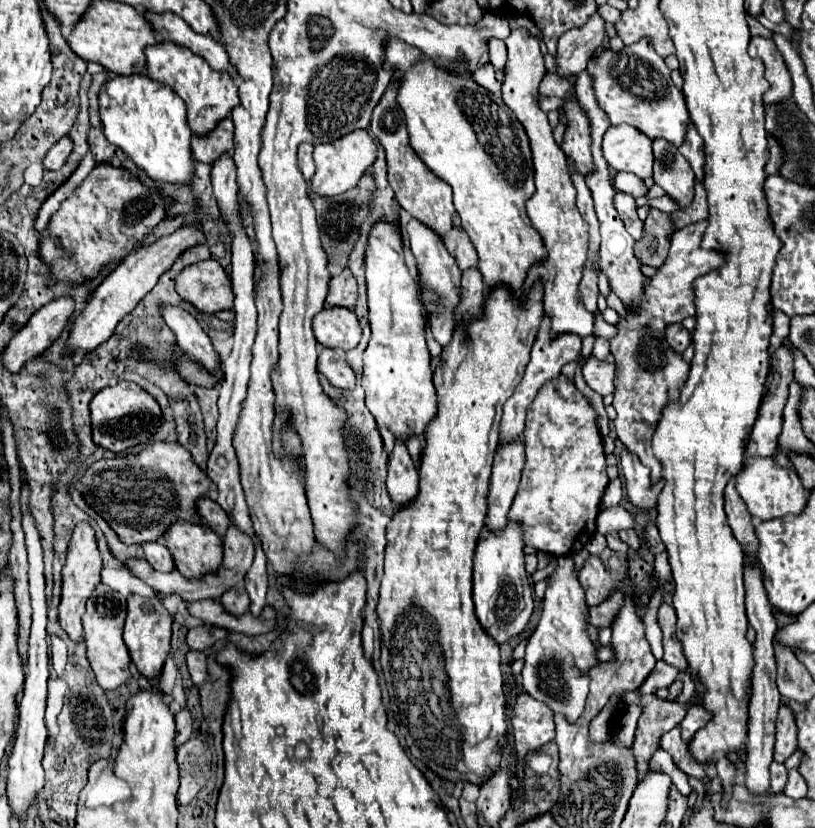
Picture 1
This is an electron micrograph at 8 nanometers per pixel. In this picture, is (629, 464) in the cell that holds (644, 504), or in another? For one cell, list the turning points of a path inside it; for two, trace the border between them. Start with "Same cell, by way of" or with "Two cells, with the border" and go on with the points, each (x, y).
Same cell, by way of (634, 489)

